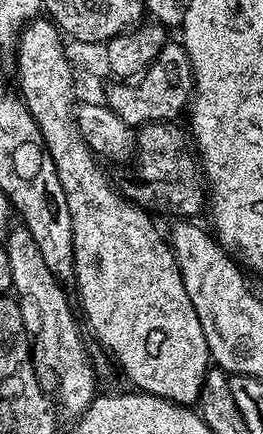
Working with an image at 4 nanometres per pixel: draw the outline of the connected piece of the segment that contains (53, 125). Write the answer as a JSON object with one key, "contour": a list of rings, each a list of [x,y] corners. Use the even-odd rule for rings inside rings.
{"contour":[[[33,19],[25,25],[24,30],[20,32],[20,39],[16,42],[16,77],[20,80],[19,96],[25,105],[32,112],[32,117],[38,123],[40,134],[44,136],[46,147],[54,159],[54,167],[58,167],[58,179],[62,179],[62,187],[66,191],[66,203],[70,203],[70,215],[72,216],[72,226],[74,227],[74,259],[76,268],[74,270],[74,282],[80,291],[80,303],[84,307],[84,313],[88,316],[88,325],[92,328],[92,333],[112,352],[114,360],[120,364],[120,369],[133,381],[135,388],[142,393],[149,393],[155,397],[165,397],[175,405],[195,406],[200,399],[200,392],[204,386],[204,380],[210,368],[210,358],[208,356],[208,344],[206,335],[202,331],[202,323],[198,323],[198,314],[194,311],[194,303],[190,303],[190,295],[186,295],[186,283],[182,283],[180,268],[176,262],[176,256],[172,254],[172,246],[162,234],[156,230],[154,222],[148,218],[149,210],[136,204],[135,201],[128,200],[123,192],[118,191],[112,186],[110,178],[104,174],[104,169],[99,165],[97,154],[94,153],[84,141],[84,137],[76,128],[76,115],[74,112],[74,80],[73,72],[67,57],[64,54],[65,38],[56,27],[56,22],[51,19]]]}

